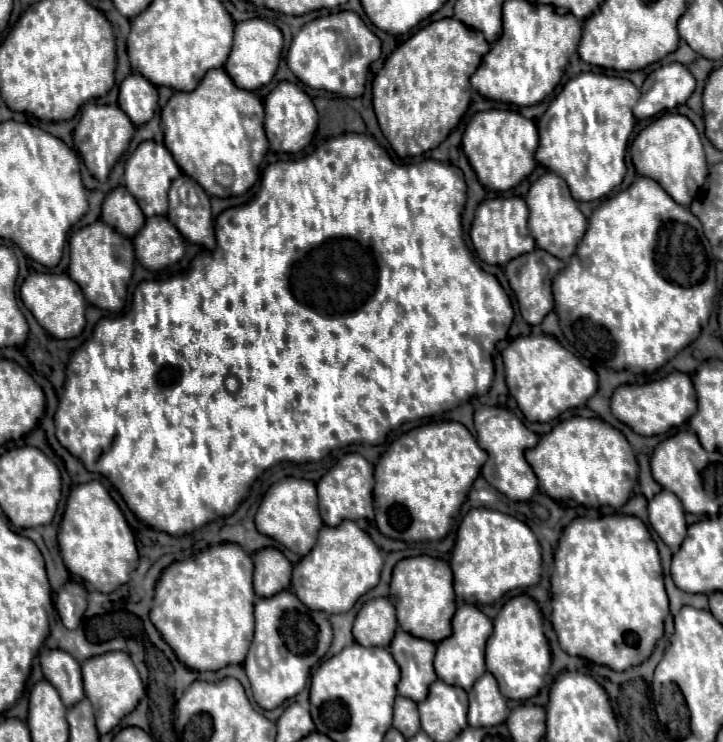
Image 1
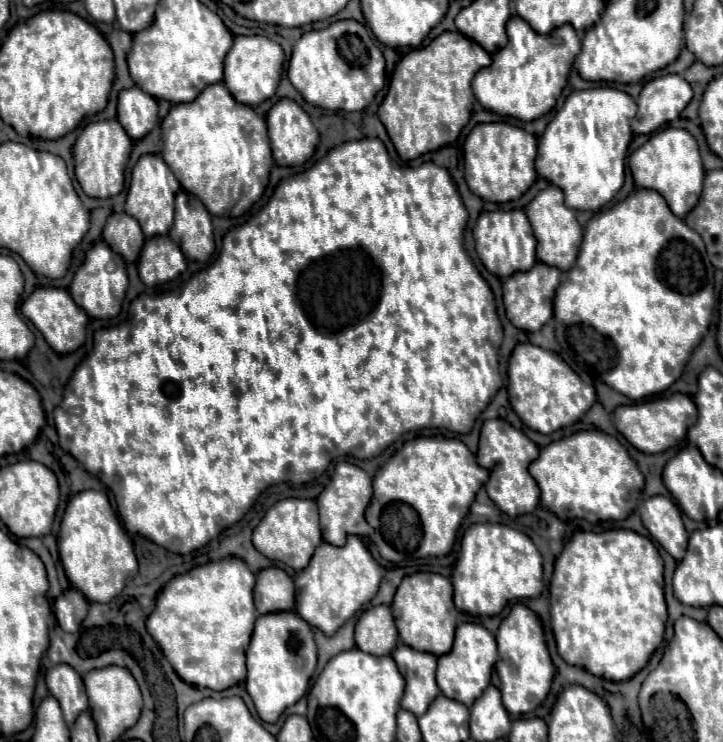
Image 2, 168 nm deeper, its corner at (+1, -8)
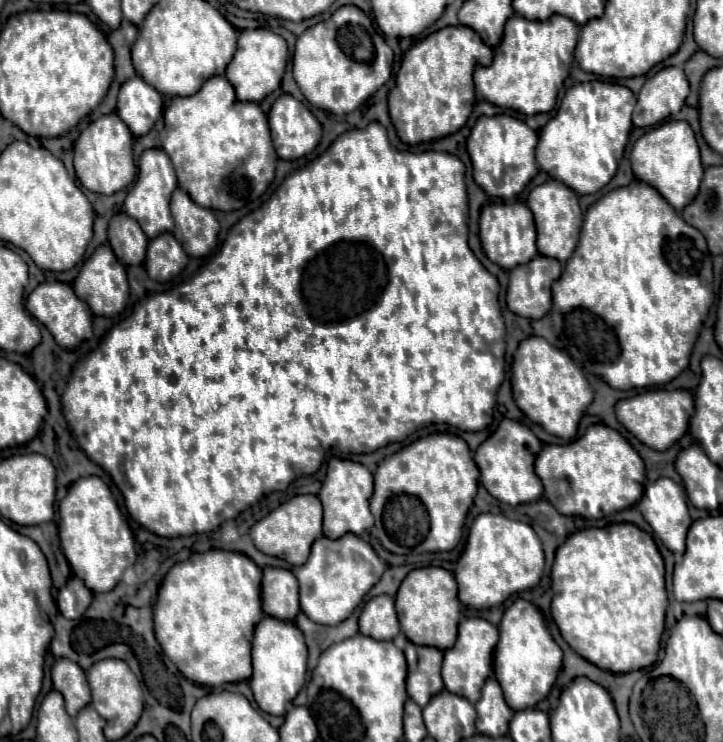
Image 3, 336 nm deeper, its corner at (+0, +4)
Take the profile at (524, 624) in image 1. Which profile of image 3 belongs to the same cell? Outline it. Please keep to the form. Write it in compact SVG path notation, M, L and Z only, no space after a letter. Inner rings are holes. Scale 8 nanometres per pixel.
M518 598L504 612L498 630L500 640L494 652L494 676L502 684L506 702L512 710L532 708L536 702L544 700L554 686L558 670L562 666L562 650L552 640L540 610L522 598Z

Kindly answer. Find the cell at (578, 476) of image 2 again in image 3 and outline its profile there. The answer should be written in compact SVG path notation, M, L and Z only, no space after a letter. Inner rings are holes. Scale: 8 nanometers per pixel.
M592 424L570 444L544 444L538 452L534 470L544 484L546 500L566 516L602 518L634 506L644 492L646 472L638 452L626 438L606 424Z

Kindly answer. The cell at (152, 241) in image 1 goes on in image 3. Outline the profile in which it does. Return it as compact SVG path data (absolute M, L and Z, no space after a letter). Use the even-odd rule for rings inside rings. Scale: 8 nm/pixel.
M162 232L150 240L144 268L150 278L158 282L168 282L174 278L188 262L186 252L170 232Z

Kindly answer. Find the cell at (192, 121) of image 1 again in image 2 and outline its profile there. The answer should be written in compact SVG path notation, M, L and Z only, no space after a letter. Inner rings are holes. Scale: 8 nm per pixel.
M217 82L207 86L197 100L187 104L175 104L161 122L163 134L163 160L177 176L181 186L195 194L213 216L237 218L247 212L255 200L259 200L269 184L269 172L273 168L273 156L267 134L266 121L257 116L251 106L237 104L225 84Z

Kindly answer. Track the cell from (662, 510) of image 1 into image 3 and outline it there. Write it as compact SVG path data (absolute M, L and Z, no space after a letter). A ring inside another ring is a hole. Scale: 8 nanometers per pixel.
M660 478L656 482L646 484L644 496L638 502L638 508L642 512L642 516L646 518L646 522L652 526L654 534L662 540L662 544L672 550L676 556L684 554L686 548L686 532L692 524L690 514L688 514L688 504L686 504L686 494L684 488L678 486L676 482L672 482L670 478Z

